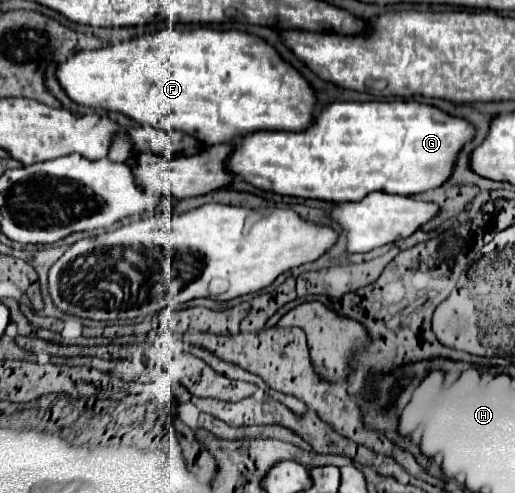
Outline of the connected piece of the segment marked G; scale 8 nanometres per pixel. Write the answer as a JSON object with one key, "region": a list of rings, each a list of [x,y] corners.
{"region":[[[335,102],[321,110],[311,128],[303,132],[255,132],[237,142],[227,168],[255,188],[287,196],[329,202],[359,202],[369,192],[413,196],[439,188],[453,174],[461,148],[473,140],[475,126],[437,106],[419,102]]]}

